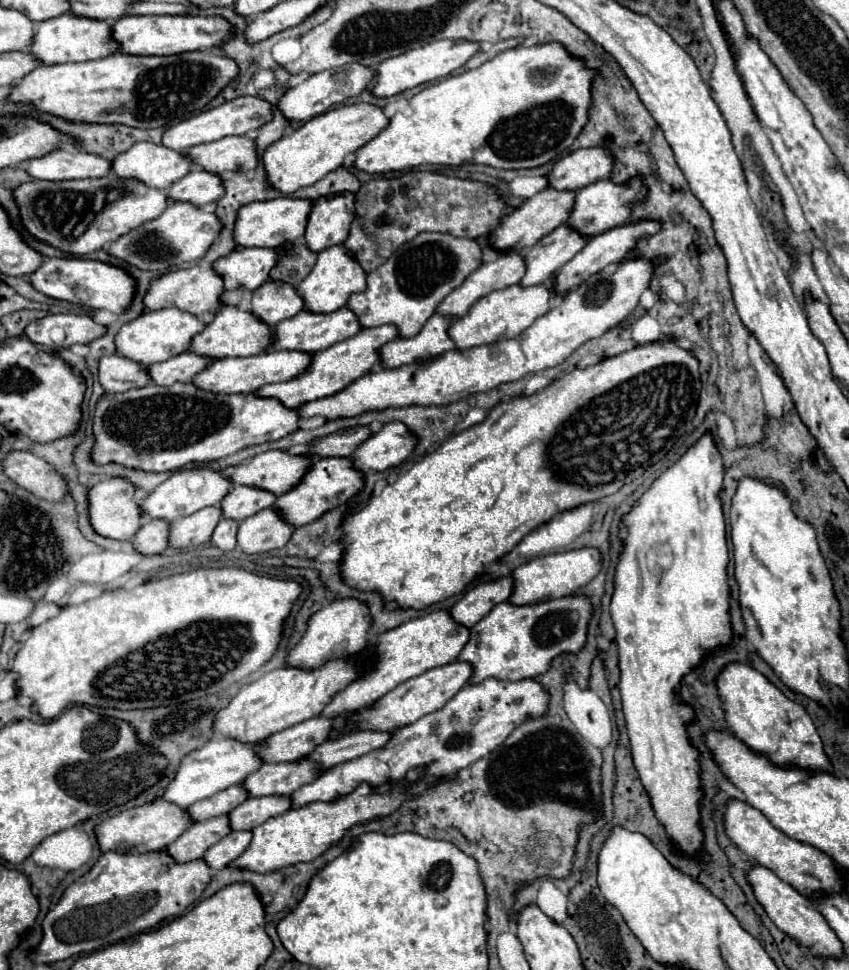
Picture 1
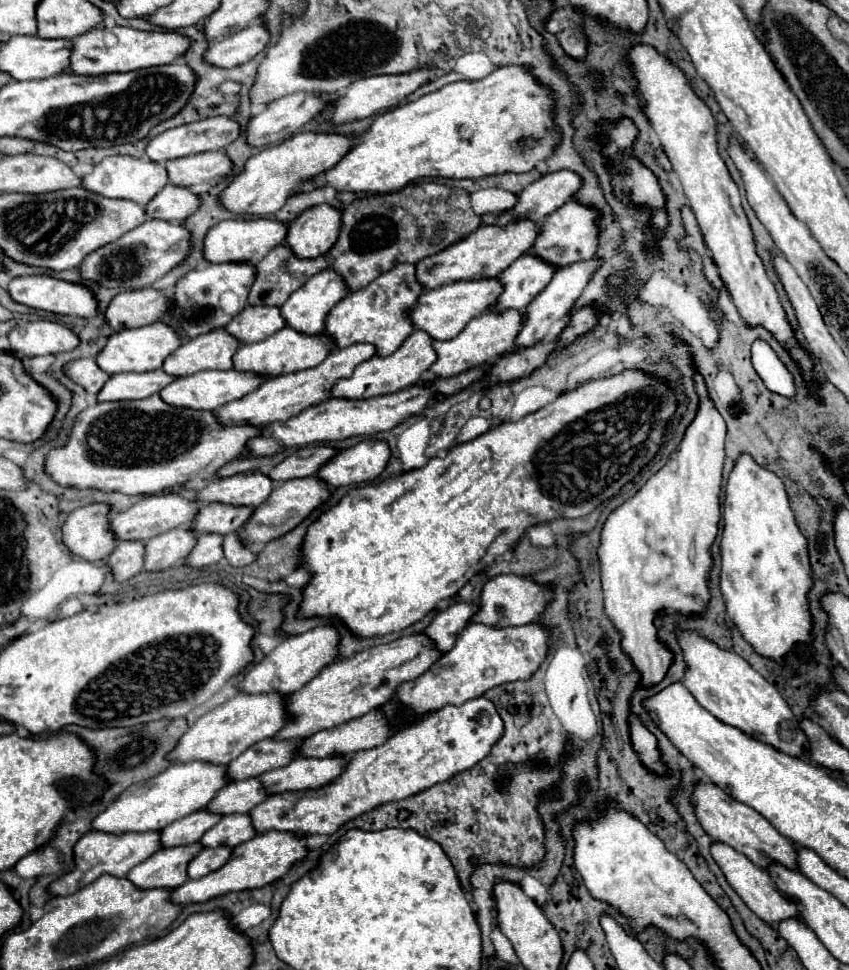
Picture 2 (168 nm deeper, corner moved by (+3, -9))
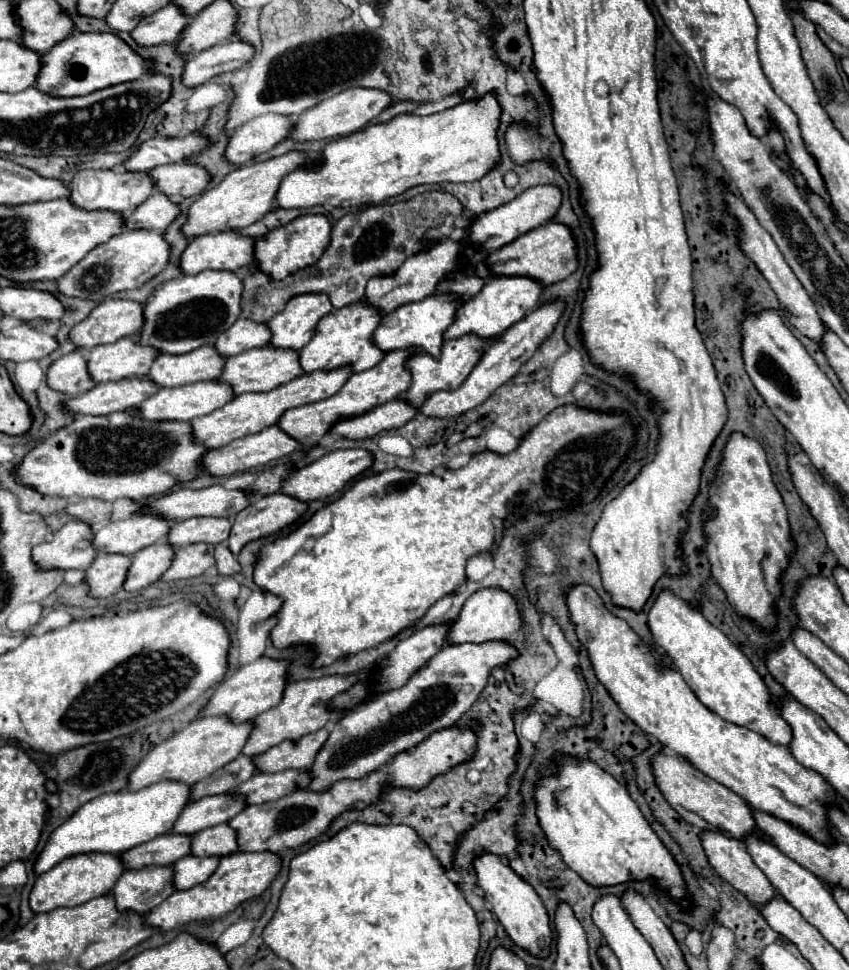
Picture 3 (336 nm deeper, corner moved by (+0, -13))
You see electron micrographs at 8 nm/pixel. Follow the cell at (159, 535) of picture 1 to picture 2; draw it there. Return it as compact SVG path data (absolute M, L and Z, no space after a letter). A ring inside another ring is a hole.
M118 542L106 564L118 582L128 580L144 568L144 542Z

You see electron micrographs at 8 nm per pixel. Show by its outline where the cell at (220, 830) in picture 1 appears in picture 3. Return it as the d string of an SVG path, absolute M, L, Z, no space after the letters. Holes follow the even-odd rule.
M159 866L159 870L127 870L111 888L117 910L131 910L145 916L175 892L171 878L173 870L169 866Z

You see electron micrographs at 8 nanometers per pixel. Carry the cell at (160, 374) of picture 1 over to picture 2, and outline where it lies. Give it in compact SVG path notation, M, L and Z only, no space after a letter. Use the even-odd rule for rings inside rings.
M152 370L148 374L114 374L98 394L98 400L142 400L158 394L172 384L176 376L164 370Z

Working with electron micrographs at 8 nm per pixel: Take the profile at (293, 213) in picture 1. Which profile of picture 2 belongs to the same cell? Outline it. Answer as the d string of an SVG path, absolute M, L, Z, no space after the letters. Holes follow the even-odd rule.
M248 218L248 220L224 220L212 230L208 230L204 238L204 258L210 262L260 262L272 248L284 244L288 234L288 226L284 222L276 222L270 218Z

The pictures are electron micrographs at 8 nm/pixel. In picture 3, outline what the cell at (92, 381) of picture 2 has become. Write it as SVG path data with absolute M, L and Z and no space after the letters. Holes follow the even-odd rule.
M73 350L61 358L57 358L47 370L47 386L51 390L63 392L67 396L83 394L83 390L91 390L95 382L87 374L87 362L81 352Z

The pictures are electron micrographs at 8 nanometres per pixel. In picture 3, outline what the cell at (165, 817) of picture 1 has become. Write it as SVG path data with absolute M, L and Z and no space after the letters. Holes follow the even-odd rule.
M79 854L63 860L53 870L41 874L29 894L29 906L35 914L51 912L61 906L79 906L97 896L105 896L115 886L117 878L123 874L117 854Z

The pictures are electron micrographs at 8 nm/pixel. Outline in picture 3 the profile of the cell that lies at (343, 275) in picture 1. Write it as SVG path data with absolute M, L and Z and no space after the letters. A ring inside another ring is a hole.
M299 294L291 298L285 310L267 322L271 330L269 344L273 348L301 350L313 338L317 322L331 310L333 306L325 294Z

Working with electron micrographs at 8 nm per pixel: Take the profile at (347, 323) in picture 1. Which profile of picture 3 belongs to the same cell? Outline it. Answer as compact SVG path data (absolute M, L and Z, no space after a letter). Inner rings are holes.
M263 346L263 348L253 348L243 354L227 358L223 372L217 380L229 384L233 394L239 396L245 392L269 392L285 382L291 382L301 374L303 370L299 370L299 354L295 350L277 350L271 346Z

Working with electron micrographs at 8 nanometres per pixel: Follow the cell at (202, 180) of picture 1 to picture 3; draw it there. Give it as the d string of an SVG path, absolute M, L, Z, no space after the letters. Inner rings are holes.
M153 190L151 196L139 204L131 214L123 218L125 226L131 230L155 230L163 232L179 214L179 206L173 204L165 194L159 194L159 190Z

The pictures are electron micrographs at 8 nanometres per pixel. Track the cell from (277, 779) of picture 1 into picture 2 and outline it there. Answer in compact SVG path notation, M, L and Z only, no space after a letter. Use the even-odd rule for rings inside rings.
M248 778L244 782L226 784L208 804L208 810L216 810L218 814L250 812L266 798L268 798L268 792L262 786L262 782L258 778Z

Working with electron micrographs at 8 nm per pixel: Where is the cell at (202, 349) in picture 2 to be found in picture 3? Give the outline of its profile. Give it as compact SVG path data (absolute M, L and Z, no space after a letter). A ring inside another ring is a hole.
M201 346L191 354L159 354L143 380L149 380L161 388L169 386L185 386L203 380L215 380L215 374L223 370L225 358L219 358L211 346Z

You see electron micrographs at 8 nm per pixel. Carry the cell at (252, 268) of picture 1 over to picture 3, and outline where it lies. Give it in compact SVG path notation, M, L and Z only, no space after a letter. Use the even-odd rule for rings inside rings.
M205 270L195 276L183 274L181 278L173 278L171 282L159 284L143 306L145 322L139 334L141 344L151 346L163 354L187 354L199 346L211 346L211 342L215 342L215 338L223 334L223 330L227 330L227 326L231 326L239 318L241 292L243 292L243 282L233 272L227 272L227 270L221 270L221 272Z

